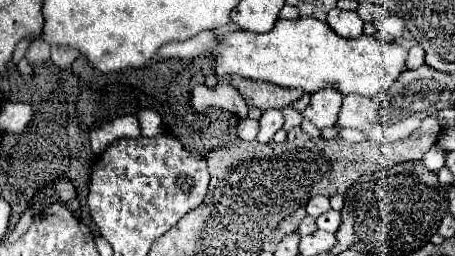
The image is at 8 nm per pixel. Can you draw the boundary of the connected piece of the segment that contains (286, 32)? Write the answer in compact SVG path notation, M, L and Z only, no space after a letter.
M317 18L277 20L275 28L265 34L247 30L225 34L219 38L219 48L213 52L213 58L219 76L239 74L287 88L301 88L309 94L321 88L333 88L341 94L361 94L369 98L387 90L407 70L407 50L399 44L387 44L365 34L347 40Z

